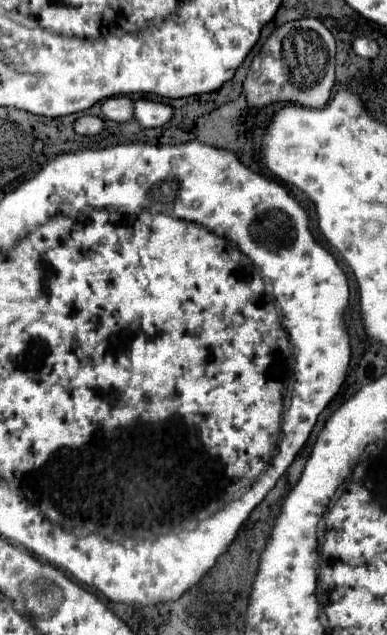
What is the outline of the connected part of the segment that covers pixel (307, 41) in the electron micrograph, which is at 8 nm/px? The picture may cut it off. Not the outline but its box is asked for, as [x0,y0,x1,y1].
[244,18,336,108]

